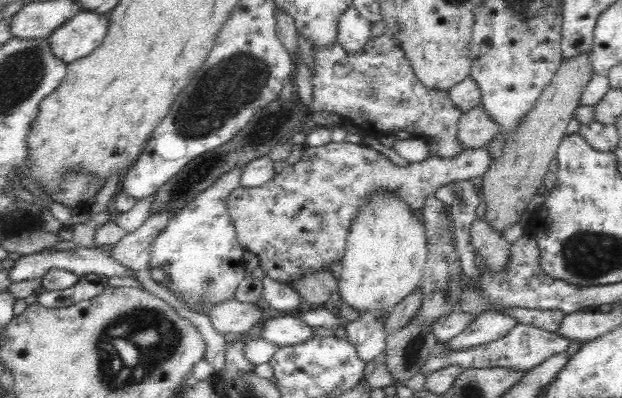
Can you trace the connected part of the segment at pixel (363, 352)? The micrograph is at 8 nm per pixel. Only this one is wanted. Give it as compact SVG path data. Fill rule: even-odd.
M367 311L355 321L348 322L346 341L349 341L359 354L359 358L367 365L374 361L386 347L386 334L384 322L380 311Z

